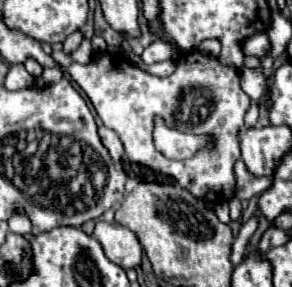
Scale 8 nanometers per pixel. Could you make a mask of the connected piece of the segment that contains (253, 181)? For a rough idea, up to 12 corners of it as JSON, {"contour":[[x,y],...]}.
{"contour":[[244,162],[234,164],[236,198],[250,200],[270,186],[256,178]]}

